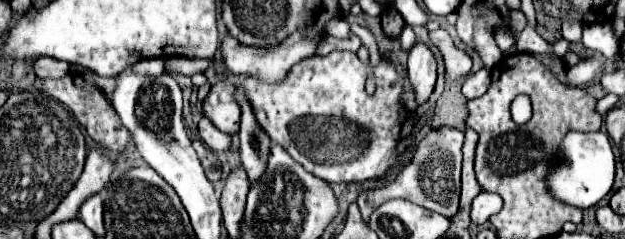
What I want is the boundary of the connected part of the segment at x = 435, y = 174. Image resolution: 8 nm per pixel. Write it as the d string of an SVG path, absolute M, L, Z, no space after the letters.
M433 129L417 147L415 157L411 163L397 175L397 179L381 189L363 191L357 199L357 205L361 209L363 221L371 217L371 211L375 207L391 201L391 199L407 199L419 207L425 207L429 211L441 213L447 219L451 219L455 213L459 213L459 191L461 191L461 145L463 145L463 131L459 129Z

